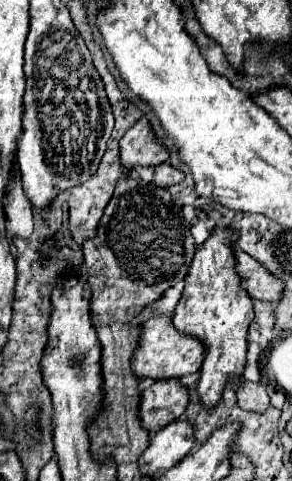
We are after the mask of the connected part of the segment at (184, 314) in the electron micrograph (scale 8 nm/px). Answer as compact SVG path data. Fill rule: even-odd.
M216 229L212 231L210 239L200 249L196 249L196 257L188 271L182 299L176 307L176 315L172 317L178 333L196 337L204 345L204 361L200 367L196 391L202 407L210 411L222 401L226 385L238 381L246 369L246 335L254 317L252 299L240 287L240 277L234 271L234 251L230 247L234 239L234 233L226 229Z

